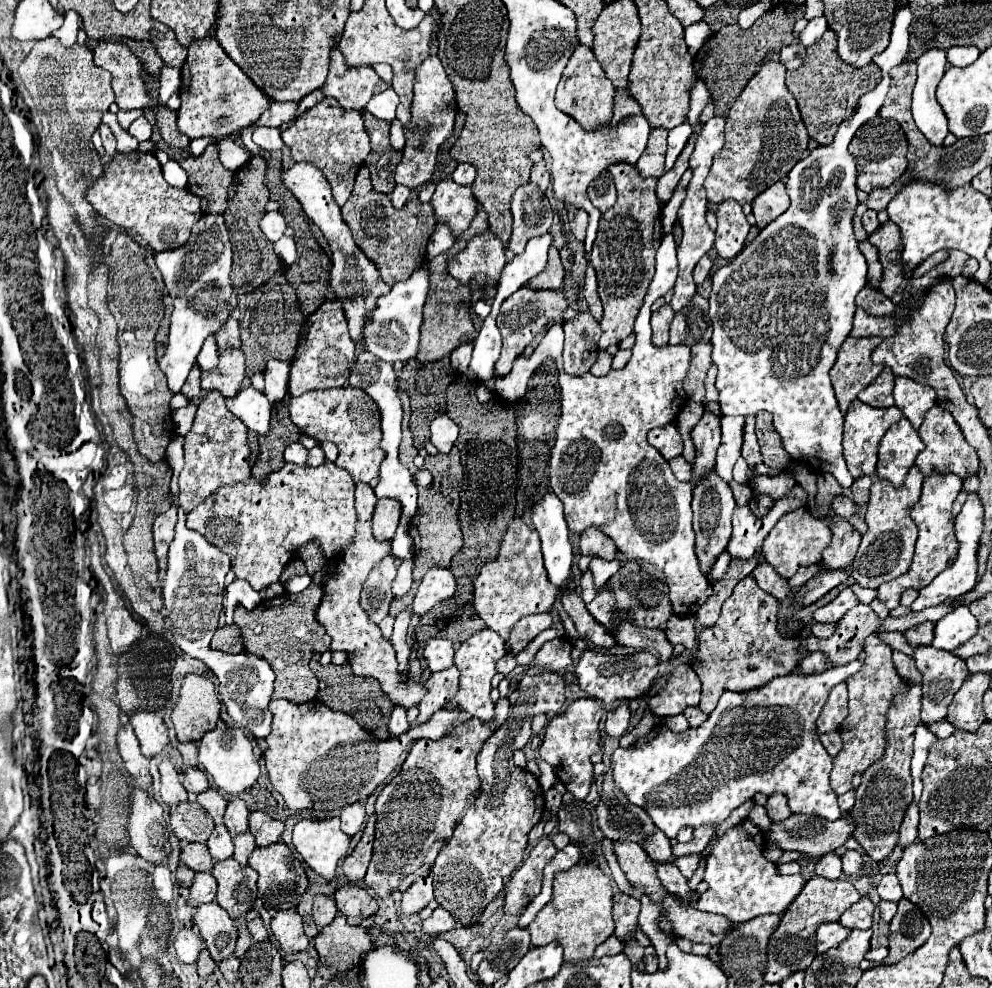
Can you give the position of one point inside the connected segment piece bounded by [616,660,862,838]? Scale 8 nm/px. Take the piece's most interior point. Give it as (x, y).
(765, 740)

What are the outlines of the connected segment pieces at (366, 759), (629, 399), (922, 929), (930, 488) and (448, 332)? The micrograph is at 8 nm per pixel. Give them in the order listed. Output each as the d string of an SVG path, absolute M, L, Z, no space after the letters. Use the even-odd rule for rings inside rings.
M272 700L268 710L274 714L274 720L272 734L266 738L266 768L272 786L282 794L286 808L290 810L334 810L352 802L366 800L376 790L376 786L382 784L384 778L400 764L400 756L406 746L416 740L414 726L402 736L378 740L370 732L358 730L358 722L352 720L352 716L332 710L320 700L310 700L306 704L294 704L290 700Z
M634 326L636 342L628 364L620 370L612 370L602 378L586 372L584 376L568 376L563 371L563 358L556 360L560 388L562 388L562 408L560 422L556 426L556 440L550 450L550 488L562 500L566 522L570 532L580 534L588 526L596 526L608 538L612 538L618 550L628 560L648 560L658 566L670 588L670 602L674 614L686 616L694 614L706 598L712 596L712 582L700 572L698 560L694 556L694 530L692 530L692 488L688 482L678 482L670 466L662 456L648 444L646 432L656 428L656 424L670 424L680 414L680 406L688 402L682 388L682 380L690 366L688 346L664 346L656 348L652 344L652 332Z
M910 900L898 902L898 912L890 922L890 952L882 964L896 964L910 952L918 950L930 936L930 922L922 910Z
M932 474L932 476L924 478L922 496L912 508L912 520L918 526L914 560L906 574L880 586L880 590L878 590L878 596L886 604L888 610L892 610L900 604L900 596L904 590L908 590L908 588L920 590L920 588L928 586L948 566L948 560L958 552L958 544L954 538L954 524L950 522L950 514L952 514L952 504L956 500L960 488L962 488L962 478L954 476L954 474Z
M478 204L478 214L474 216L470 228L462 236L458 236L458 240L449 250L438 254L432 260L428 260L428 264L430 264L430 296L426 298L426 308L422 310L422 344L420 344L420 350L418 350L420 362L436 362L436 360L444 358L446 354L450 354L460 342L470 342L470 338L474 338L474 334L476 334L472 320L470 320L470 312L468 312L472 292L470 292L468 286L462 286L458 280L448 276L446 262L452 256L456 256L456 252L462 252L462 248L466 248L466 244L474 236L474 232L480 234L480 232L488 230L486 218L488 216L486 216L482 204ZM458 300L466 300L466 304L462 308L458 308ZM464 338L468 338L468 340L464 340Z

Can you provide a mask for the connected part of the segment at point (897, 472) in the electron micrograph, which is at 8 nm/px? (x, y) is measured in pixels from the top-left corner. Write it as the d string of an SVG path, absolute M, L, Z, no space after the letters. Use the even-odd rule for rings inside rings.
M902 418L886 430L878 444L876 476L888 480L894 486L900 486L922 448L924 444L918 432L906 418Z

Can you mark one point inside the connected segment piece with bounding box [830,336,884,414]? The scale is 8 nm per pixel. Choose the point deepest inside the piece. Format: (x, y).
(854, 370)

